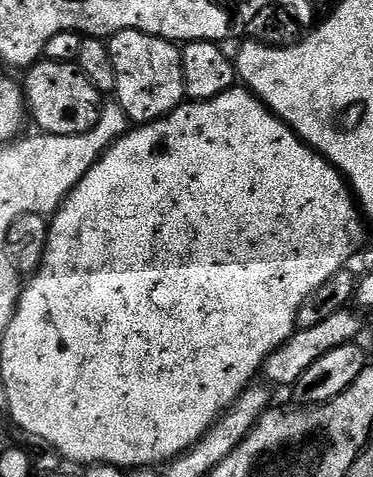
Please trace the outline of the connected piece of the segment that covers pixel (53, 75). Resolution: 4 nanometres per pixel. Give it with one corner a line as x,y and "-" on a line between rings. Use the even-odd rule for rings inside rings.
46,58
26,69
27,81
22,81
25,112
28,117
35,119
35,124
40,133
48,136
72,136
85,134
93,130
99,121
99,113
105,107
104,97
85,78
78,63
53,62

